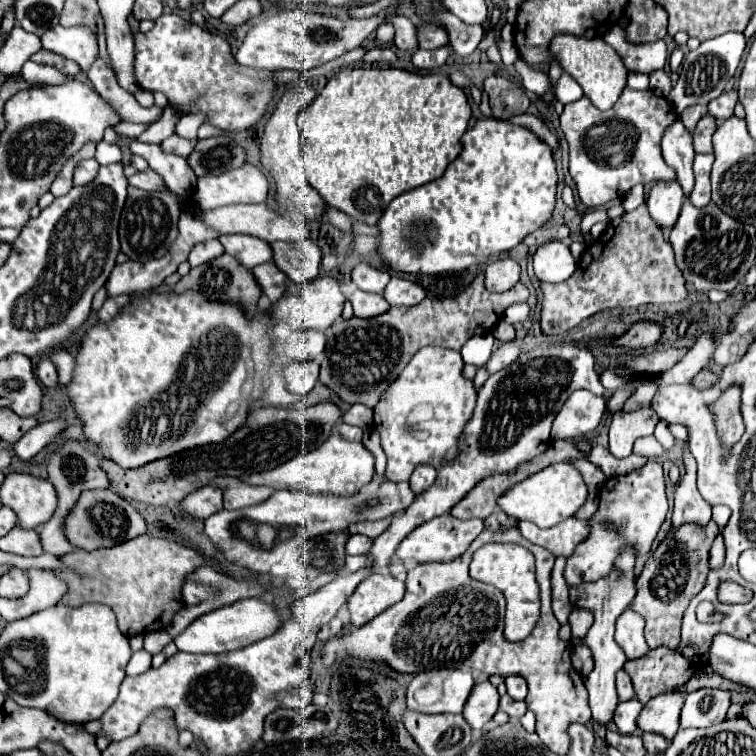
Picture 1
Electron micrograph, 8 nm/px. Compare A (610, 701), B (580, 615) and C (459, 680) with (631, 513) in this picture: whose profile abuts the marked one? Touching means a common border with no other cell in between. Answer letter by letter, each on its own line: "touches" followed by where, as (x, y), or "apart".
A: touches (611, 573)
B: apart
C: apart

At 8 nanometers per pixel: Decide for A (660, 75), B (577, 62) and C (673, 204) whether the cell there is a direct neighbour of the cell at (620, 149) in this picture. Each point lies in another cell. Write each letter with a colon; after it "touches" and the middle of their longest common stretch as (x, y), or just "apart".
A: touches (657, 93)
B: touches (608, 108)
C: touches (664, 181)

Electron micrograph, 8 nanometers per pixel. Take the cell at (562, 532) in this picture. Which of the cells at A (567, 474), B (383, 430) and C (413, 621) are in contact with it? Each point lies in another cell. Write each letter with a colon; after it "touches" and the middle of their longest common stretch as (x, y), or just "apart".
A: touches (545, 527)
B: apart
C: touches (535, 543)

